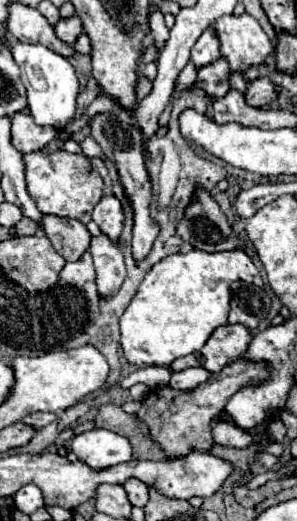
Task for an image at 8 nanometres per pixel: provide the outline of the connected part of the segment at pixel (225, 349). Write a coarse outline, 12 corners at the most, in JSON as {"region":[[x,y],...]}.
{"region":[[221,325],[197,355],[175,359],[169,369],[221,367],[245,351],[251,333],[245,325]]}

